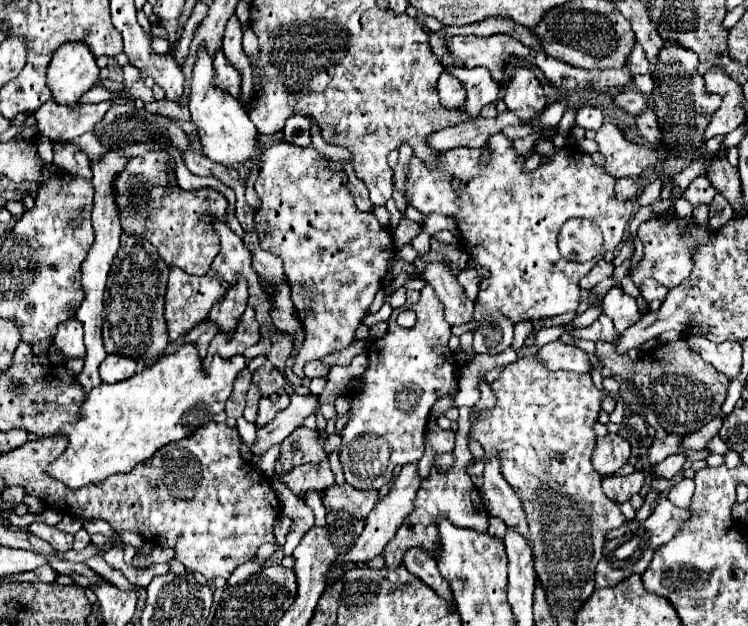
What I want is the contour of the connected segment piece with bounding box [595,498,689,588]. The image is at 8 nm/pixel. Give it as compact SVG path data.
M659 498L653 514L643 520L643 522L631 522L629 530L625 532L625 536L613 538L607 542L607 548L603 550L603 558L597 564L597 580L595 580L595 588L605 588L605 586L615 586L617 582L625 580L631 574L643 574L655 554L655 550L663 544L667 544L669 540L673 540L673 536L677 534L677 530L681 528L681 524L685 524L685 520L689 520L689 510L677 508L675 504L671 504L667 498Z

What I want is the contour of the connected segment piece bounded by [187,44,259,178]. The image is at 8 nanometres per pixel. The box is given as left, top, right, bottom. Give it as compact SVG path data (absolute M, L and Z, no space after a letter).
M201 44L199 52L197 52L197 62L193 66L193 80L191 80L191 92L189 92L189 110L191 110L191 118L193 124L199 130L199 138L203 144L203 152L207 158L225 164L225 166L233 166L233 164L243 164L239 166L239 174L241 178L247 178L249 172L249 160L259 160L257 156L257 140L255 136L259 134L255 124L249 120L243 104L229 96L229 92L221 92L217 86L213 86L213 78L215 78L215 68L213 68L213 60L207 54L205 44Z

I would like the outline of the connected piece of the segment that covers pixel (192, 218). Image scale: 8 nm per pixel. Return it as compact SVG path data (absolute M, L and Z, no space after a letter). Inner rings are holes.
M151 150L143 156L133 156L127 160L125 170L121 172L121 176L117 176L117 180L139 180L139 184L147 186L131 188L127 190L129 194L125 190L119 190L117 184L113 186L113 196L119 208L119 220L125 232L149 240L167 266L177 266L191 276L205 276L211 270L213 258L217 256L221 246L217 234L209 226L203 226L199 218L203 214L213 212L219 220L225 220L227 200L221 192L213 188L183 190L177 184L169 184L171 162L173 156L159 150Z

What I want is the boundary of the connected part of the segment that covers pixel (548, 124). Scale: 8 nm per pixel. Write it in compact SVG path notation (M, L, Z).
M557 102L545 108L541 116L541 124L538 130L542 131L547 128L553 128L558 125L567 108L566 102Z

